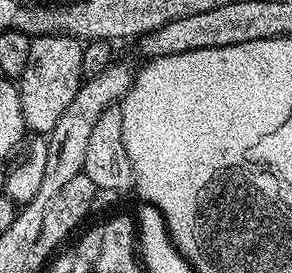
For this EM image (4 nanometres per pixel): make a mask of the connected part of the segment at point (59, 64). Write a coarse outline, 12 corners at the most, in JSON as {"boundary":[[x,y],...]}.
{"boundary":[[37,35],[17,77],[27,131],[50,135],[85,82],[84,44]]}

